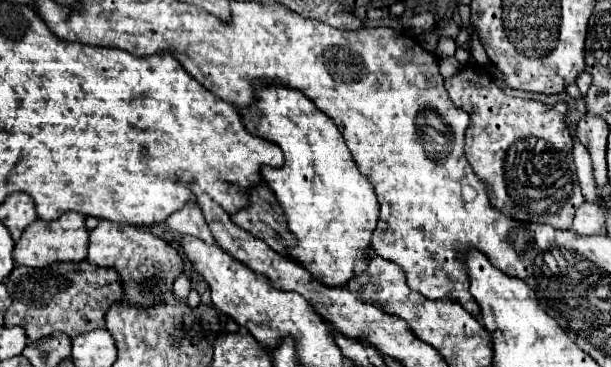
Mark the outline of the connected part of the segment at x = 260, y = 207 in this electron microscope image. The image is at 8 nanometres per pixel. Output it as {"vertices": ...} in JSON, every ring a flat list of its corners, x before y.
{"vertices":[[254,187,252,197,254,207,238,211,232,215,232,221,254,237,264,239,276,253,292,259,288,249,294,243,294,235,288,229,286,215,282,213,276,195,268,187]]}

